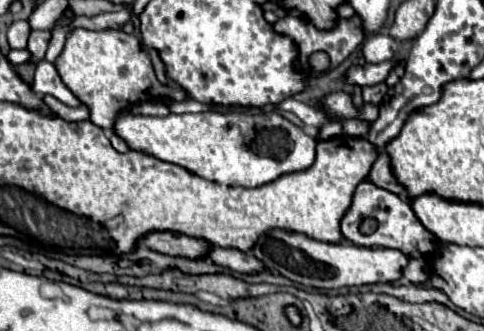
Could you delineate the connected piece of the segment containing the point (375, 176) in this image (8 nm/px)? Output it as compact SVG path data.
M382 151L382 153L378 155L378 159L374 161L372 171L368 173L368 179L370 179L372 183L376 183L378 187L382 187L382 189L386 189L386 191L392 191L392 193L396 193L396 195L400 195L400 197L402 197L402 193L404 193L404 187L398 183L396 175L392 173L390 155L388 155L386 151Z

